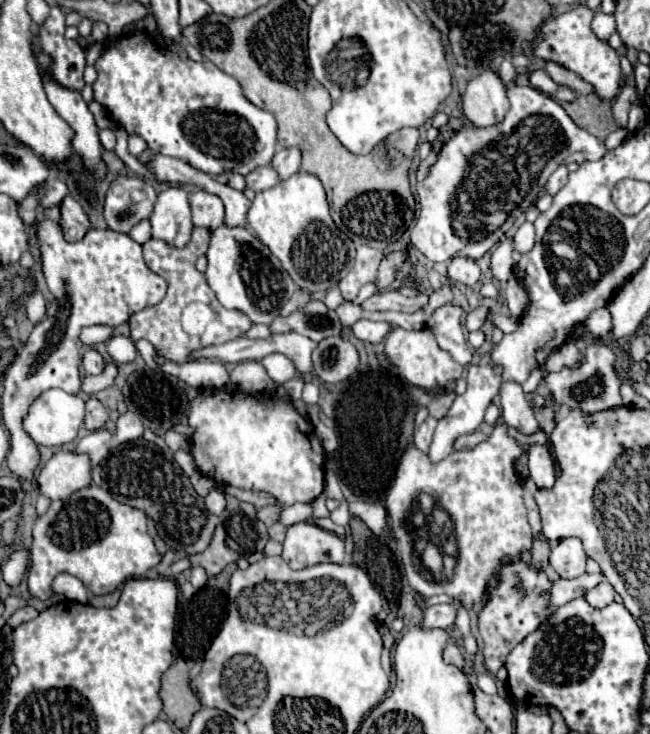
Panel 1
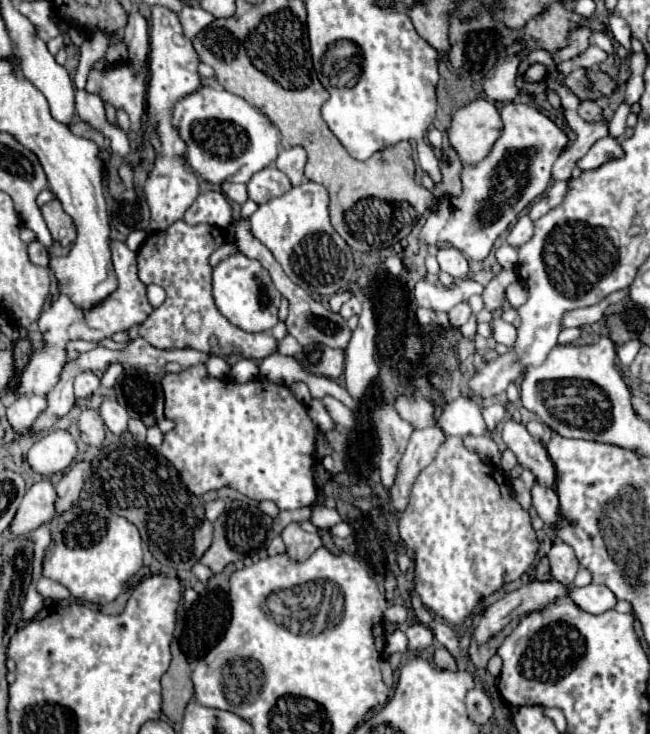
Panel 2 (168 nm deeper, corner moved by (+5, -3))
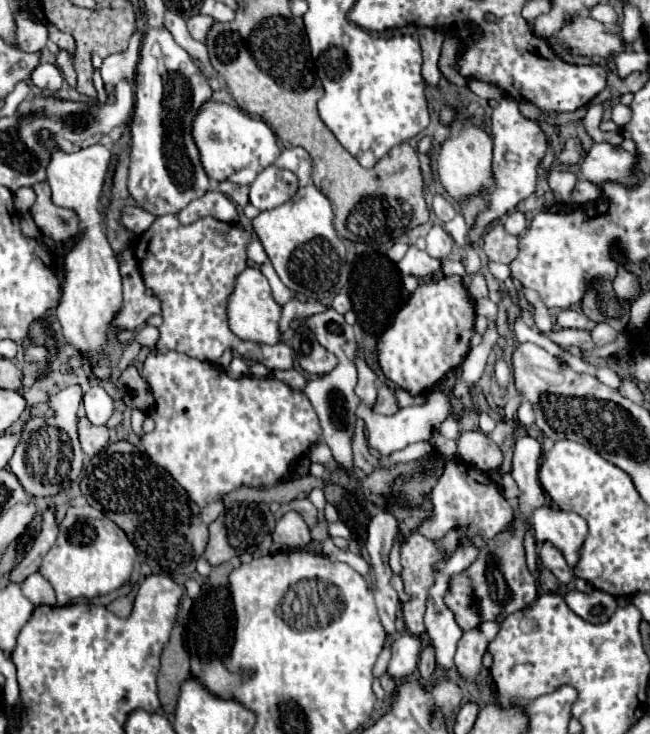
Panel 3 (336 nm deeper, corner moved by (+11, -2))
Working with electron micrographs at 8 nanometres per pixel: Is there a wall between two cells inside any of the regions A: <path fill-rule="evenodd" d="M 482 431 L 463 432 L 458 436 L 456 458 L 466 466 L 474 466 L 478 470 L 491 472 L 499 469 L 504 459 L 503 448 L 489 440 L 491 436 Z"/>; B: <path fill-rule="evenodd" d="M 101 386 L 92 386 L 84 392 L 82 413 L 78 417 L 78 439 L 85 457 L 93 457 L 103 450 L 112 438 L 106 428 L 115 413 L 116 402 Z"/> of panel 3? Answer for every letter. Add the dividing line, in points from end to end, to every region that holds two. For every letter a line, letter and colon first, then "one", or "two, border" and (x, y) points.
A: one
B: two, border (82, 412), (94, 424), (105, 426)

